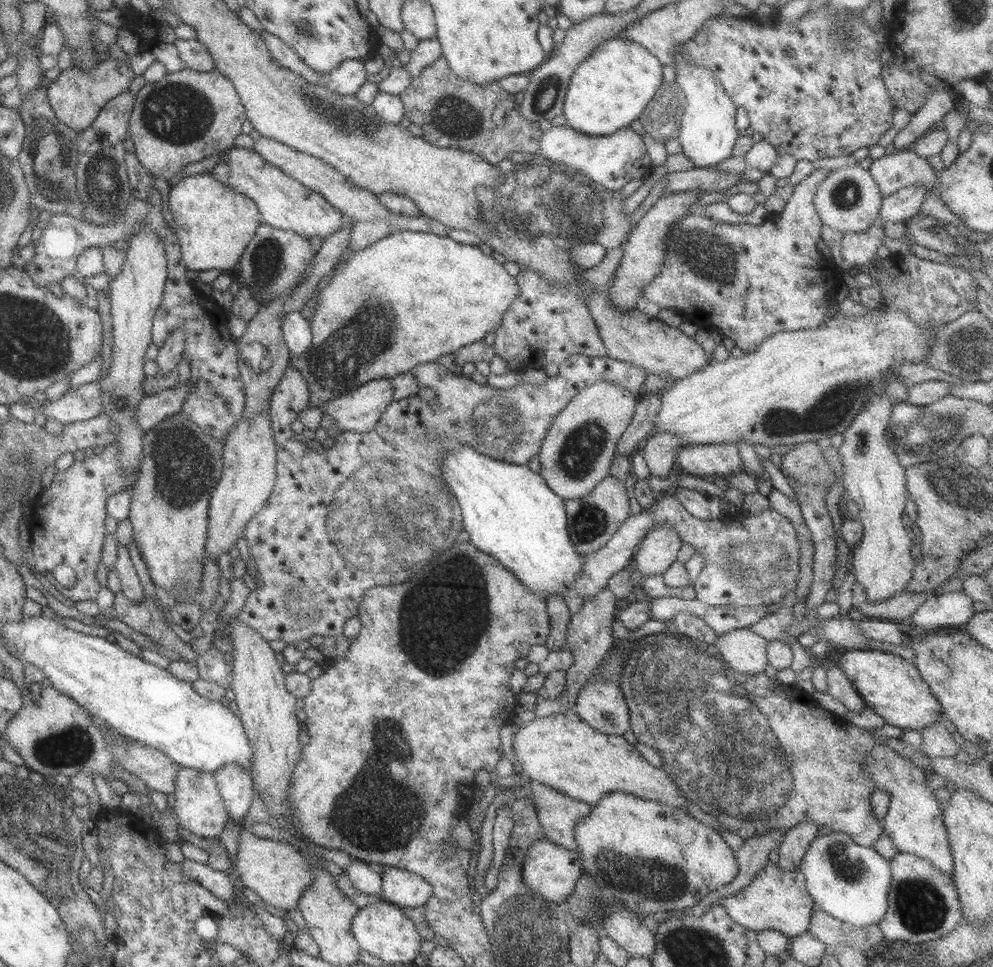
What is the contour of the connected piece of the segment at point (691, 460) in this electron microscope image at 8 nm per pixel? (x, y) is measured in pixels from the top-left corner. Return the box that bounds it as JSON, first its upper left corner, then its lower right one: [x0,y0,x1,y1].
[677,443,746,478]

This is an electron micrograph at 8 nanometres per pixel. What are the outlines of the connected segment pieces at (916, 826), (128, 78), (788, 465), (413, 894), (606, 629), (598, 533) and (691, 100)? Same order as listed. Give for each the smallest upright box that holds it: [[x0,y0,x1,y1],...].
[[863,746,954,876],[45,57,135,132],[781,442,836,489],[380,867,433,907],[535,587,618,718],[565,475,631,555],[674,46,742,167]]

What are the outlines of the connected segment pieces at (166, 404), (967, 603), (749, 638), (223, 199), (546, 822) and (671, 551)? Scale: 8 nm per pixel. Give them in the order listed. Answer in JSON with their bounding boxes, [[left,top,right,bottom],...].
[[134,378,191,432],[906,591,977,631],[716,627,767,675],[168,174,263,272],[528,780,593,851],[634,527,683,580]]

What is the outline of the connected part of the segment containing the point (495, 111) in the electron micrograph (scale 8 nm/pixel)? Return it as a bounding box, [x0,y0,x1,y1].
[400,57,543,165]

